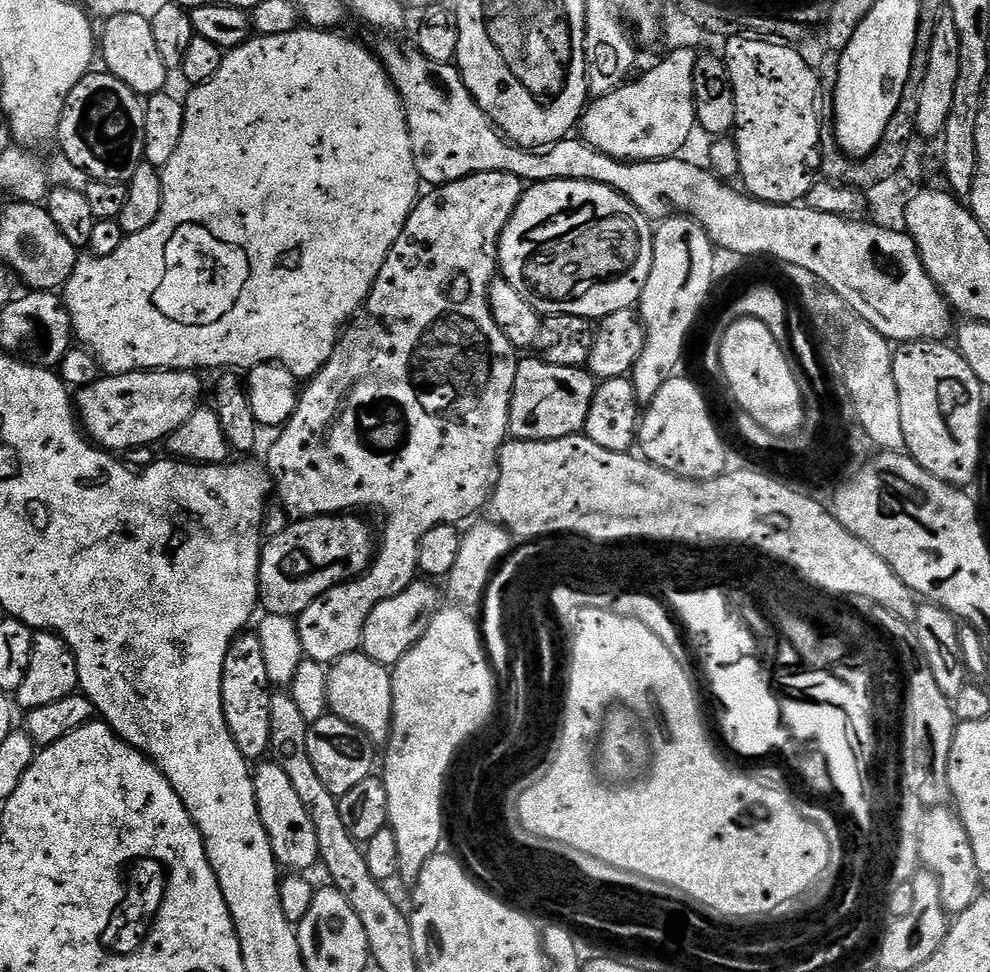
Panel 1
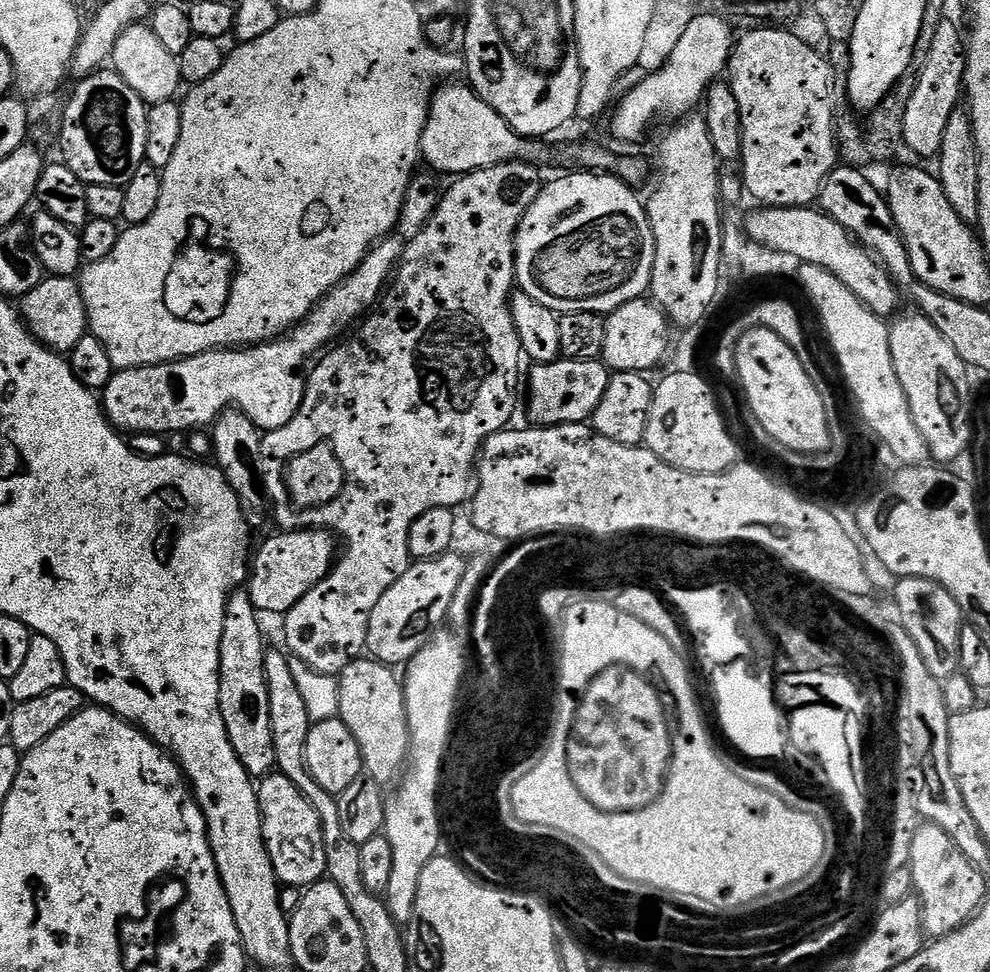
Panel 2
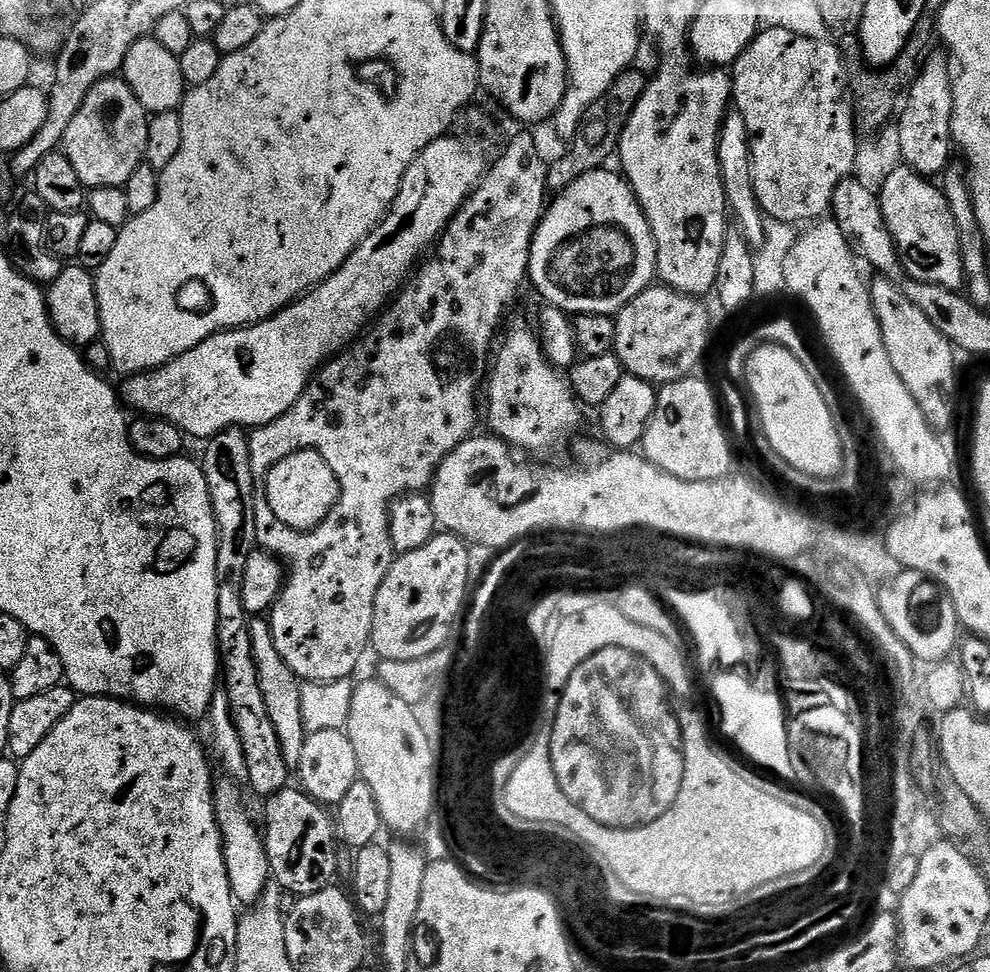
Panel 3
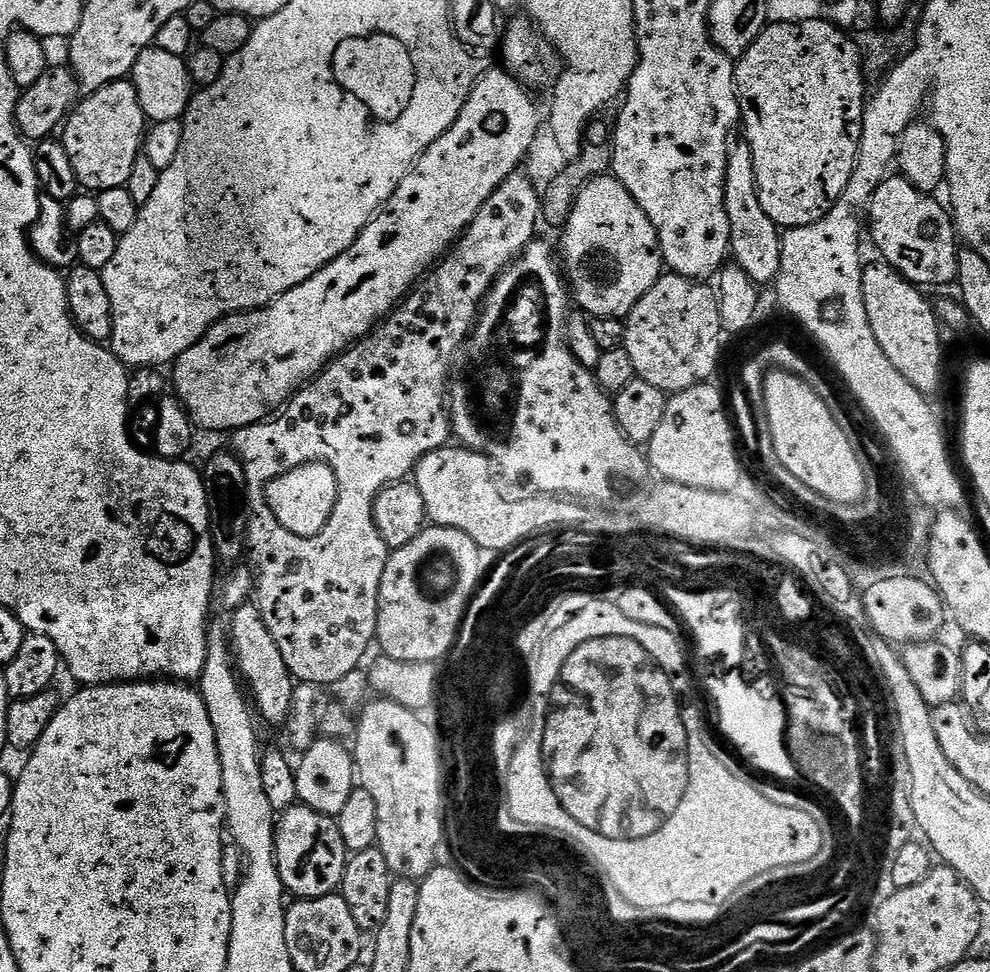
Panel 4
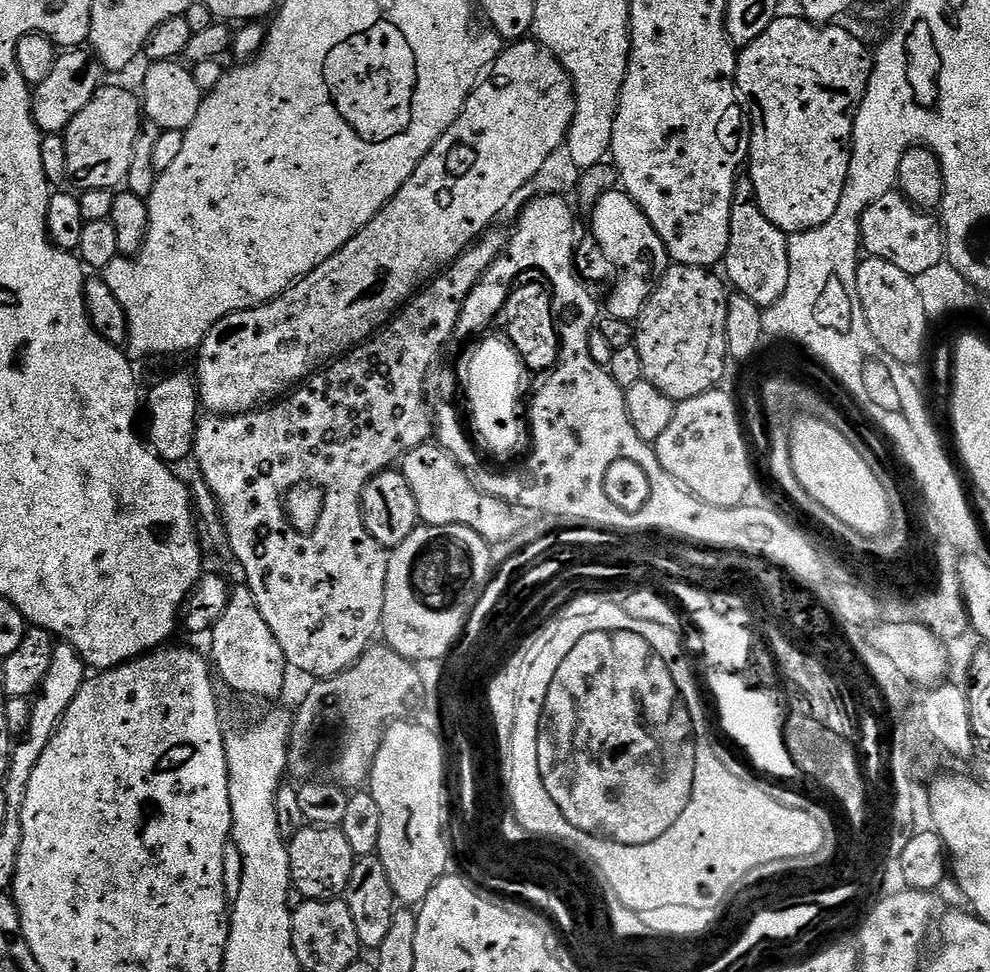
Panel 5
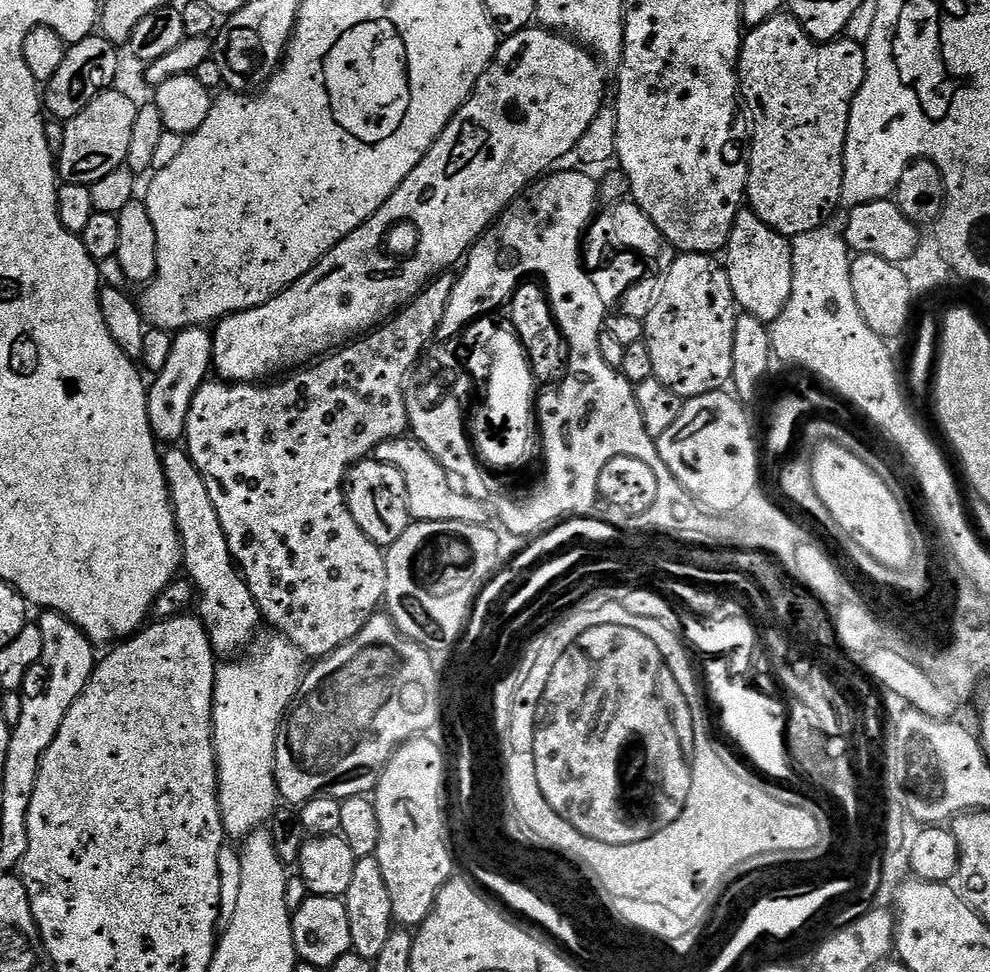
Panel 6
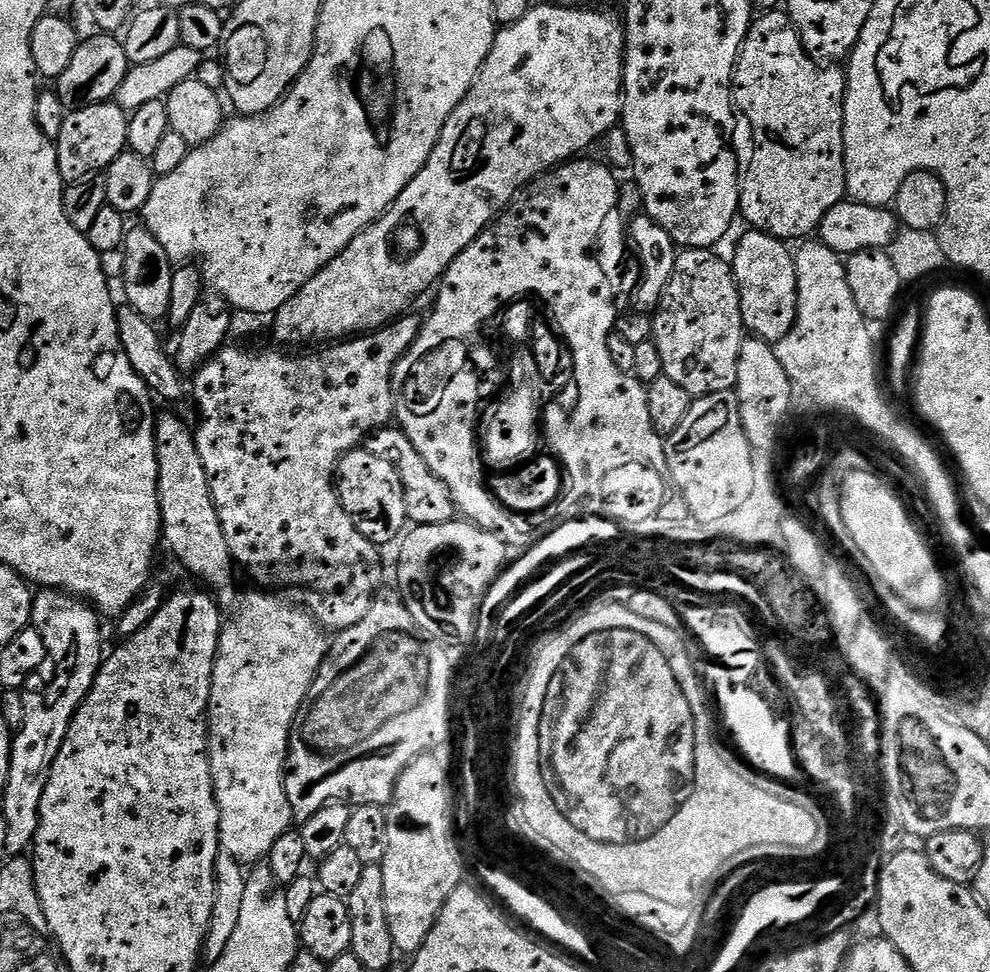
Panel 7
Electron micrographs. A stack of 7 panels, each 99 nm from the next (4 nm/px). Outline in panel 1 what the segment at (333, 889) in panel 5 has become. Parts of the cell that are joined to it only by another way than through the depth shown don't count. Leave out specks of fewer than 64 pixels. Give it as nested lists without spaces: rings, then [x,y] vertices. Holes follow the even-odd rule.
[[[271,762],[257,763],[252,785],[258,814],[262,818],[262,826],[266,826],[266,834],[270,838],[276,863],[281,869],[291,870],[296,874],[304,874],[309,871],[307,868],[317,867],[320,859],[318,834],[314,830],[314,822],[310,818],[308,808],[302,806],[302,798],[298,798],[290,778],[286,775],[286,770]]]

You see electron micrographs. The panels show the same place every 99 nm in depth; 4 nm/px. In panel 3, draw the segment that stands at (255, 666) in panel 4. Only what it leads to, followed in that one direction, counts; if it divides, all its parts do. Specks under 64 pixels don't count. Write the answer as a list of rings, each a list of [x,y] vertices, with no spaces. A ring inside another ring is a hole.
[[[252,618],[248,621],[250,642],[254,650],[254,662],[258,666],[258,678],[262,686],[262,698],[266,698],[266,714],[270,714],[270,722],[274,722],[274,734],[278,734],[278,746],[282,746],[282,758],[289,770],[300,767],[302,746],[306,746],[309,732],[304,728],[302,716],[302,682],[282,662],[282,654],[278,654],[278,646],[274,646],[274,634],[271,623],[264,618]]]

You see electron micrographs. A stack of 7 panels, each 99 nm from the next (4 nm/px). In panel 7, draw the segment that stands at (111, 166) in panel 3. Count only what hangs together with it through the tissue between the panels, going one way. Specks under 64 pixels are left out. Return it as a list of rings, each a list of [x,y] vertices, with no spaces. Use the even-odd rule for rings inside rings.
[[[114,102],[95,104],[69,111],[66,122],[62,122],[62,134],[55,140],[58,170],[64,179],[65,185],[78,182],[87,176],[107,173],[108,167],[128,147],[128,117],[129,113],[123,112]]]

